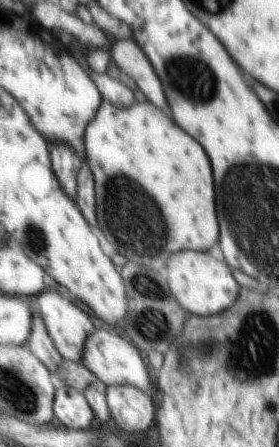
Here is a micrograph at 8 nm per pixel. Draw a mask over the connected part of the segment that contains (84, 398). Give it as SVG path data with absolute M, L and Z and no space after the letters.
M68 385L57 390L55 413L63 426L76 430L86 430L98 422L87 394Z

